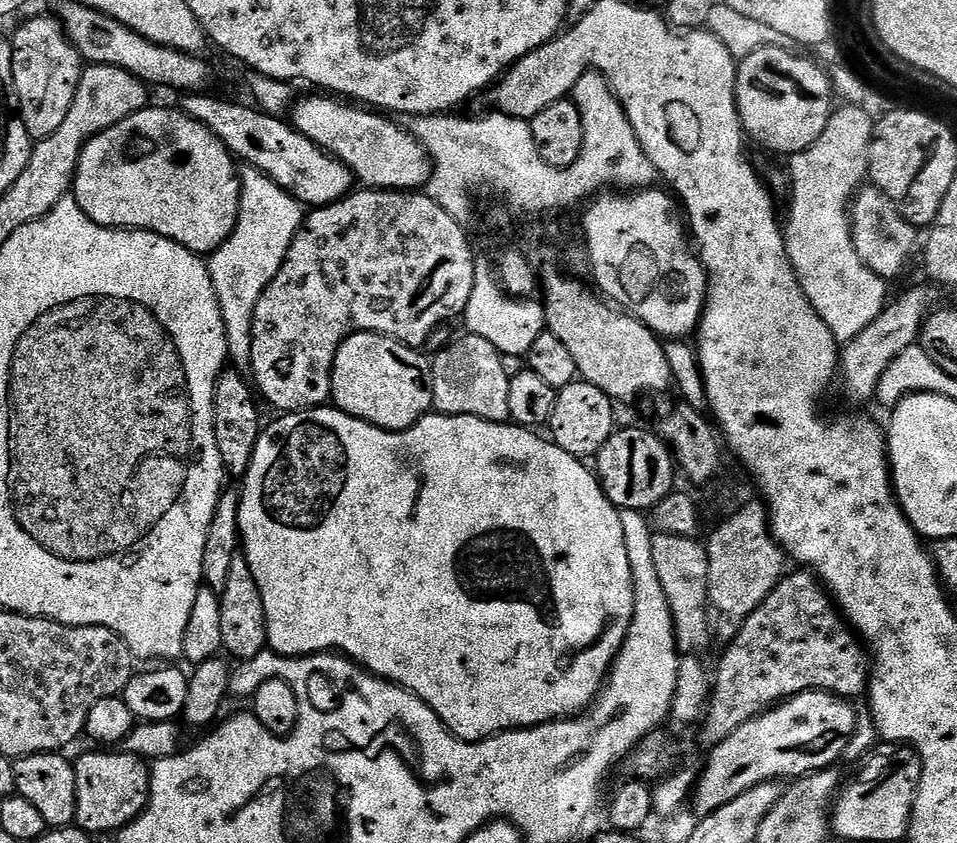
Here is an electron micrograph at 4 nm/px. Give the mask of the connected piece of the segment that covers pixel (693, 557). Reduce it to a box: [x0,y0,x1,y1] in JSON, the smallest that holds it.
[652,532,714,654]

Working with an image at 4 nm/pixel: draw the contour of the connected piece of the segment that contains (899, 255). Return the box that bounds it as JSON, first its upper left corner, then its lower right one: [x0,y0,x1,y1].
[850,187,918,282]

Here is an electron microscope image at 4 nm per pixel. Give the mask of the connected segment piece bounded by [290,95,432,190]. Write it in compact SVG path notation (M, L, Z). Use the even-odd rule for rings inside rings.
M312 96L309 100L297 99L290 112L290 123L310 138L310 142L325 148L331 156L337 156L359 183L361 180L364 188L420 190L427 185L432 161L423 145L404 126L396 125L392 121L395 119L387 115L320 96Z

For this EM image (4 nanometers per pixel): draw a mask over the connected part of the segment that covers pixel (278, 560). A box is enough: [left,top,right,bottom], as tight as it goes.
[240,406,636,741]

